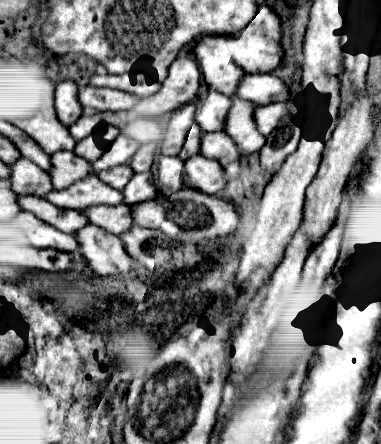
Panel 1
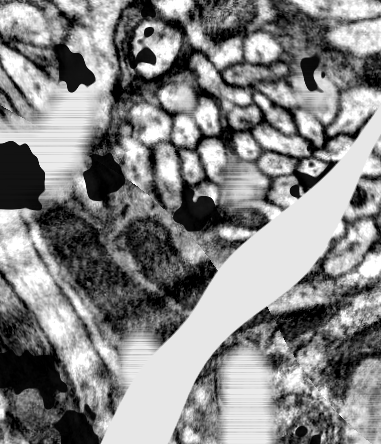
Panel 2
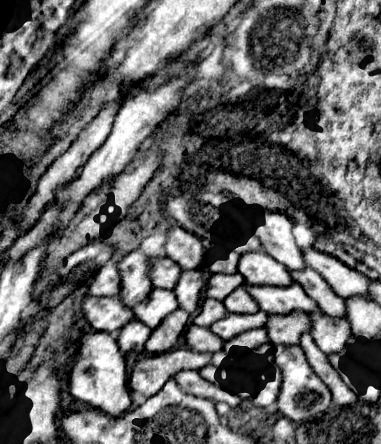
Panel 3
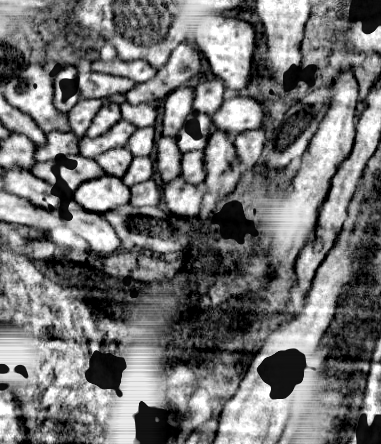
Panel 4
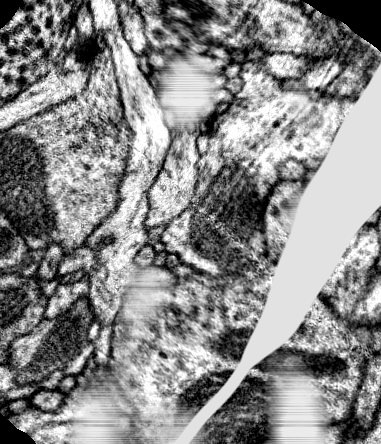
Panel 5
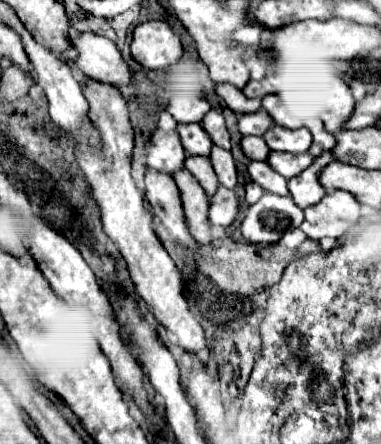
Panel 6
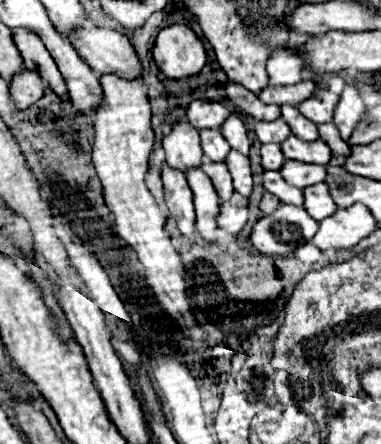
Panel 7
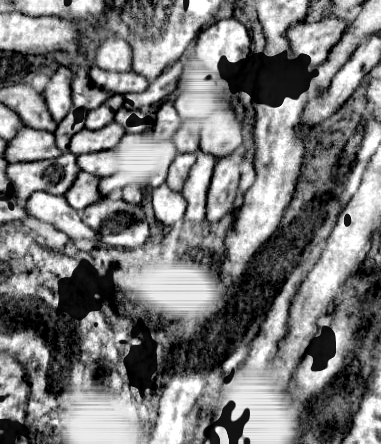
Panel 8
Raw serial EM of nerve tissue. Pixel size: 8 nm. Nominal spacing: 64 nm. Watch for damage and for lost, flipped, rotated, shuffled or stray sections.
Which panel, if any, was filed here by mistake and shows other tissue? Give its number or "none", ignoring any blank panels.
5

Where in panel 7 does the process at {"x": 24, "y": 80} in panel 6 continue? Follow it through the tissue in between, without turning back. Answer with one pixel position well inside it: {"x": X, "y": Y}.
{"x": 27, "y": 89}

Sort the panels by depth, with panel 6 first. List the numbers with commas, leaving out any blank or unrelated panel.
6, 7, 8, 2, 4, 3, 1

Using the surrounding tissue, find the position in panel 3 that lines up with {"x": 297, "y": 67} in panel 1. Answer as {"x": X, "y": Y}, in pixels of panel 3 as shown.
{"x": 57, "y": 325}

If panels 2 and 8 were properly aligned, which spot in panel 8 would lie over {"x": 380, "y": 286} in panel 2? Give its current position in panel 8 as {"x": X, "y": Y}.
{"x": 39, "y": 256}

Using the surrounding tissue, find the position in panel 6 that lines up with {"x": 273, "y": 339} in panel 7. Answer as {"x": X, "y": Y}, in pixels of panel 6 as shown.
{"x": 262, "y": 329}

